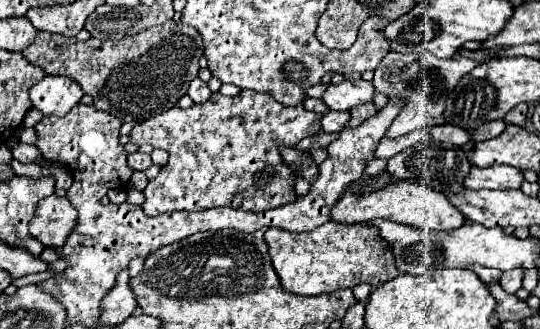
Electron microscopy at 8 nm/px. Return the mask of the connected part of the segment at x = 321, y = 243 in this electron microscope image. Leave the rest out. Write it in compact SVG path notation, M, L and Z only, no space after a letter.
M326 222L312 232L288 232L282 228L268 228L264 234L272 264L286 292L316 296L334 292L338 288L354 288L356 284L380 284L398 276L396 260L390 246L380 236L376 226L368 224L336 224Z

